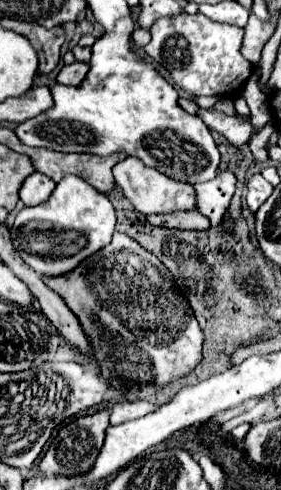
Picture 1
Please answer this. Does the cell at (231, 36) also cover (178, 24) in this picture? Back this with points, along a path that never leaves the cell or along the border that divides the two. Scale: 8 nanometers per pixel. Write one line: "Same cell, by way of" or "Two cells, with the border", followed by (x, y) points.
Same cell, by way of (208, 42)

